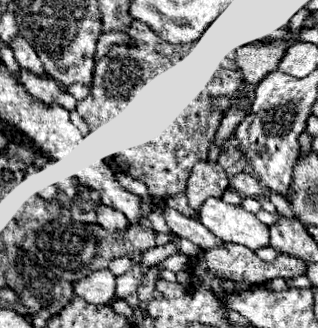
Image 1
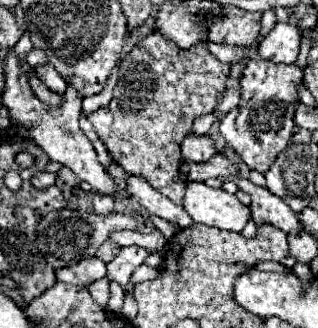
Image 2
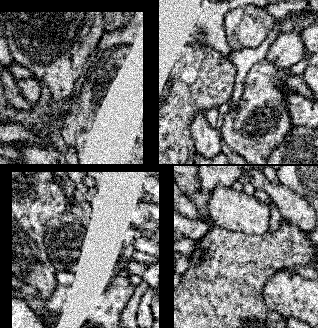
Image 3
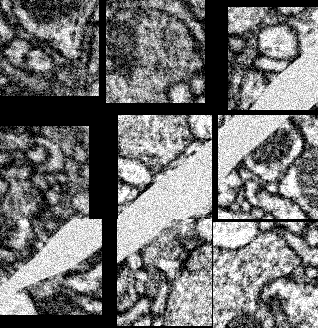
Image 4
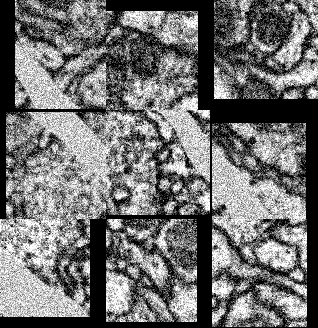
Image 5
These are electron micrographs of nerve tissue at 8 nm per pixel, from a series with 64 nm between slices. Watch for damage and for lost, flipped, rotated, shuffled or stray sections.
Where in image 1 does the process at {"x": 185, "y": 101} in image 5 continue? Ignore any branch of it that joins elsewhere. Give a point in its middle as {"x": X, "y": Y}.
{"x": 207, "y": 181}

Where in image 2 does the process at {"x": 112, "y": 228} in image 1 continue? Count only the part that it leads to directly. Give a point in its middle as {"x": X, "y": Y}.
{"x": 102, "y": 206}

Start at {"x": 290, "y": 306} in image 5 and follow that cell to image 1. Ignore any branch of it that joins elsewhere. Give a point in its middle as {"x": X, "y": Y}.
{"x": 317, "y": 127}

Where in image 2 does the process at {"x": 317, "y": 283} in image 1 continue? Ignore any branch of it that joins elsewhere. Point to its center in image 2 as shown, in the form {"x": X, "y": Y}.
{"x": 304, "y": 249}

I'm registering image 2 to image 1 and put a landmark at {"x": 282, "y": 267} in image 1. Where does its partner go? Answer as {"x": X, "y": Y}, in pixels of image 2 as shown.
{"x": 263, "y": 248}

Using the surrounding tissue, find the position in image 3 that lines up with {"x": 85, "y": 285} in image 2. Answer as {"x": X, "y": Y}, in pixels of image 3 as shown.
{"x": 115, "y": 298}

